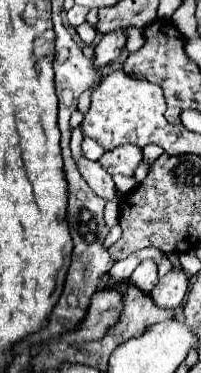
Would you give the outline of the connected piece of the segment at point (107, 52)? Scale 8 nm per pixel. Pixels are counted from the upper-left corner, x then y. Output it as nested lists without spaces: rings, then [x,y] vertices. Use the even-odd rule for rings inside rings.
[[[117,29],[117,31],[111,31],[111,33],[105,33],[101,37],[101,41],[97,43],[97,57],[95,57],[95,67],[105,67],[109,61],[115,61],[119,57],[119,53],[123,51],[125,47],[125,41],[127,41],[127,35],[125,35],[125,29]]]

